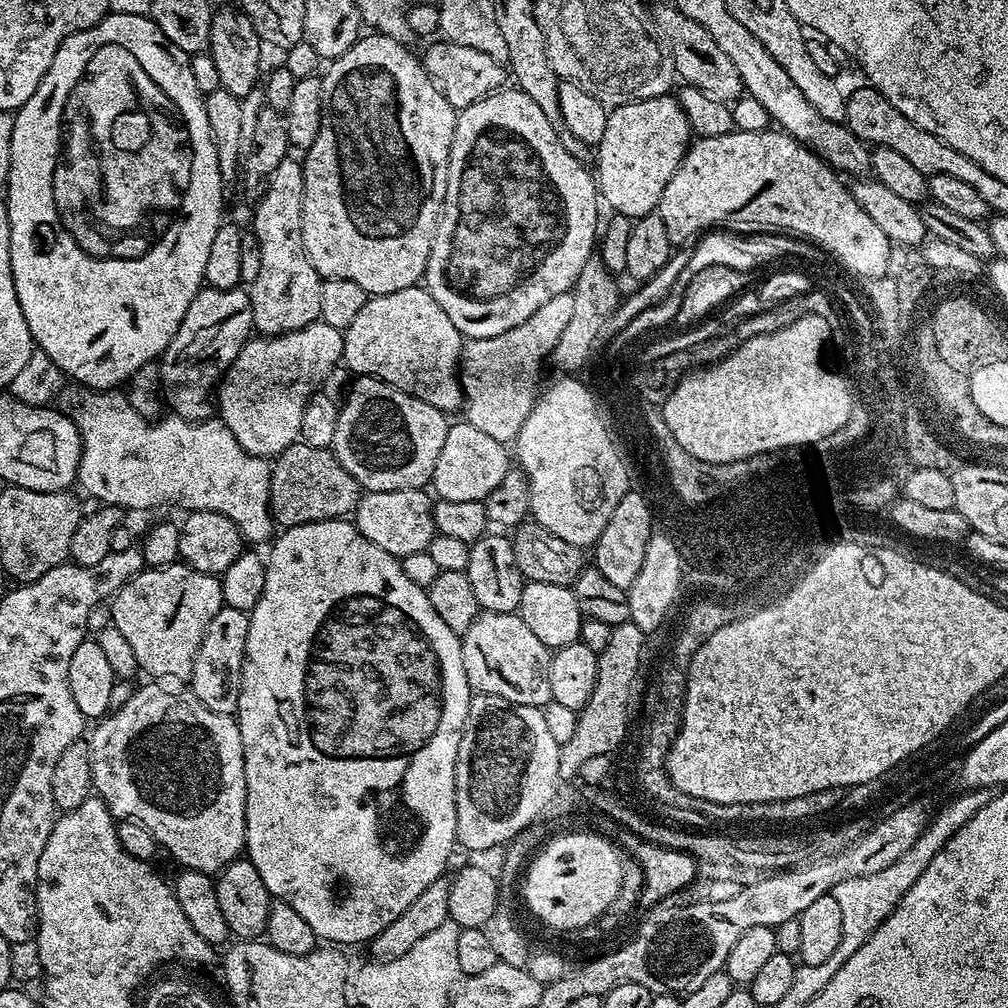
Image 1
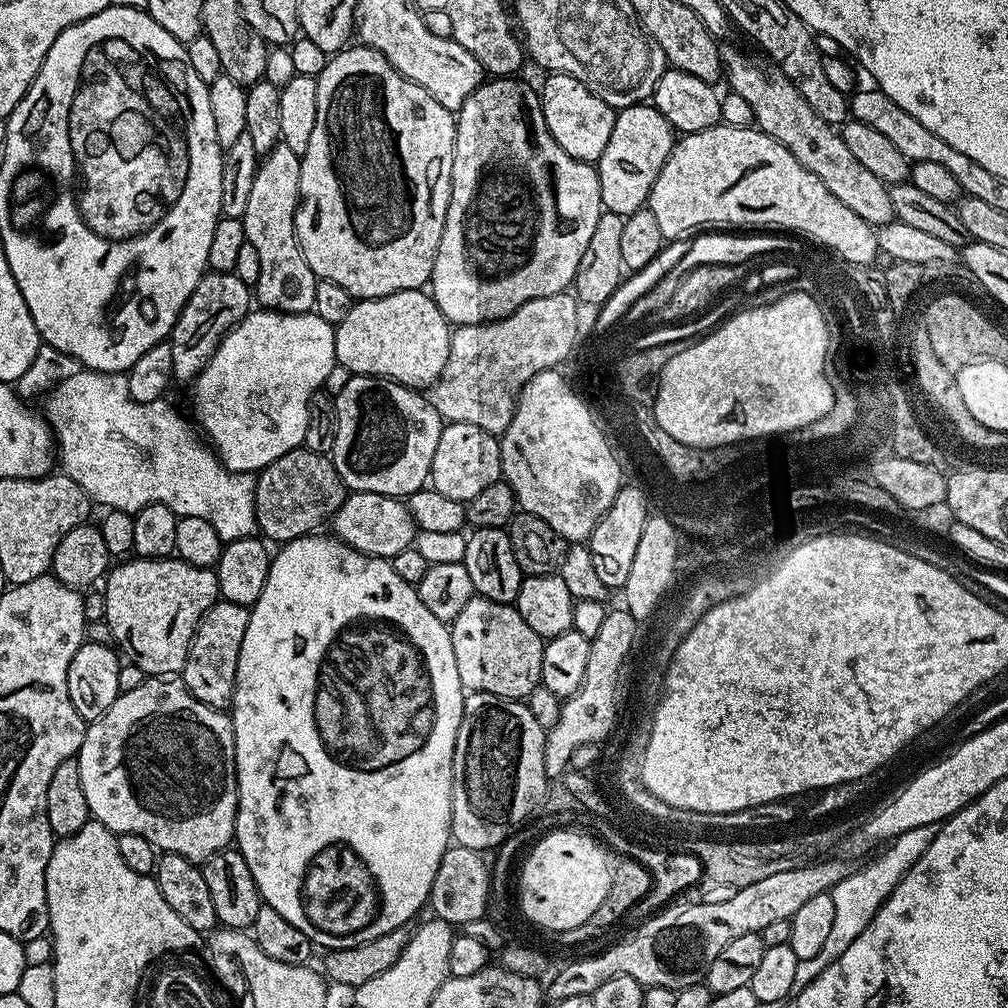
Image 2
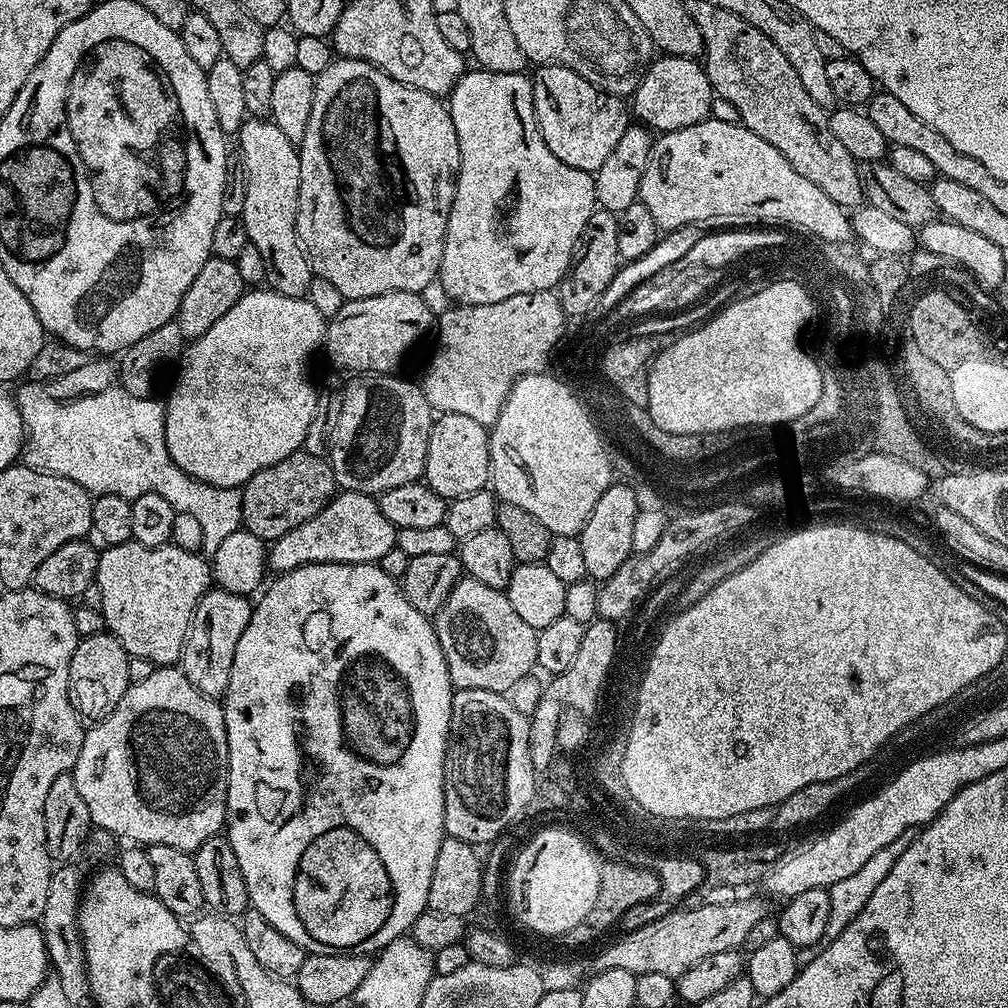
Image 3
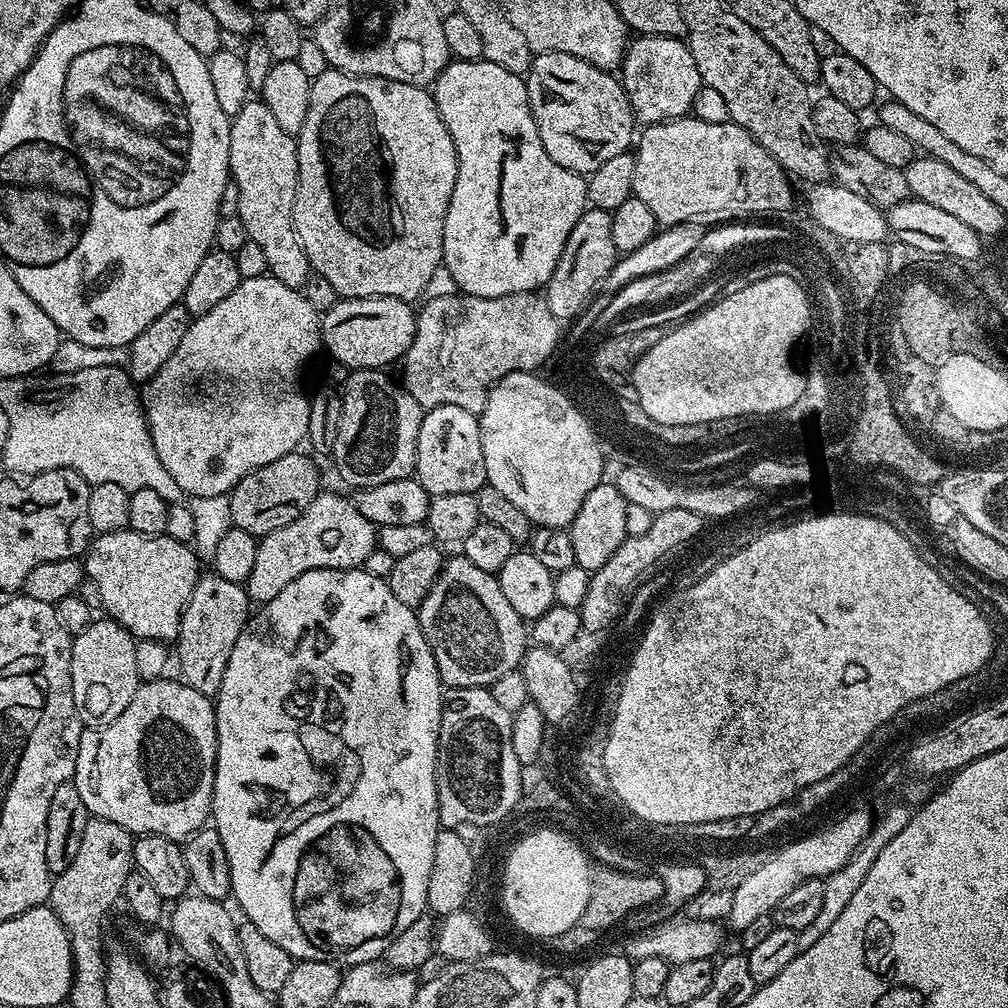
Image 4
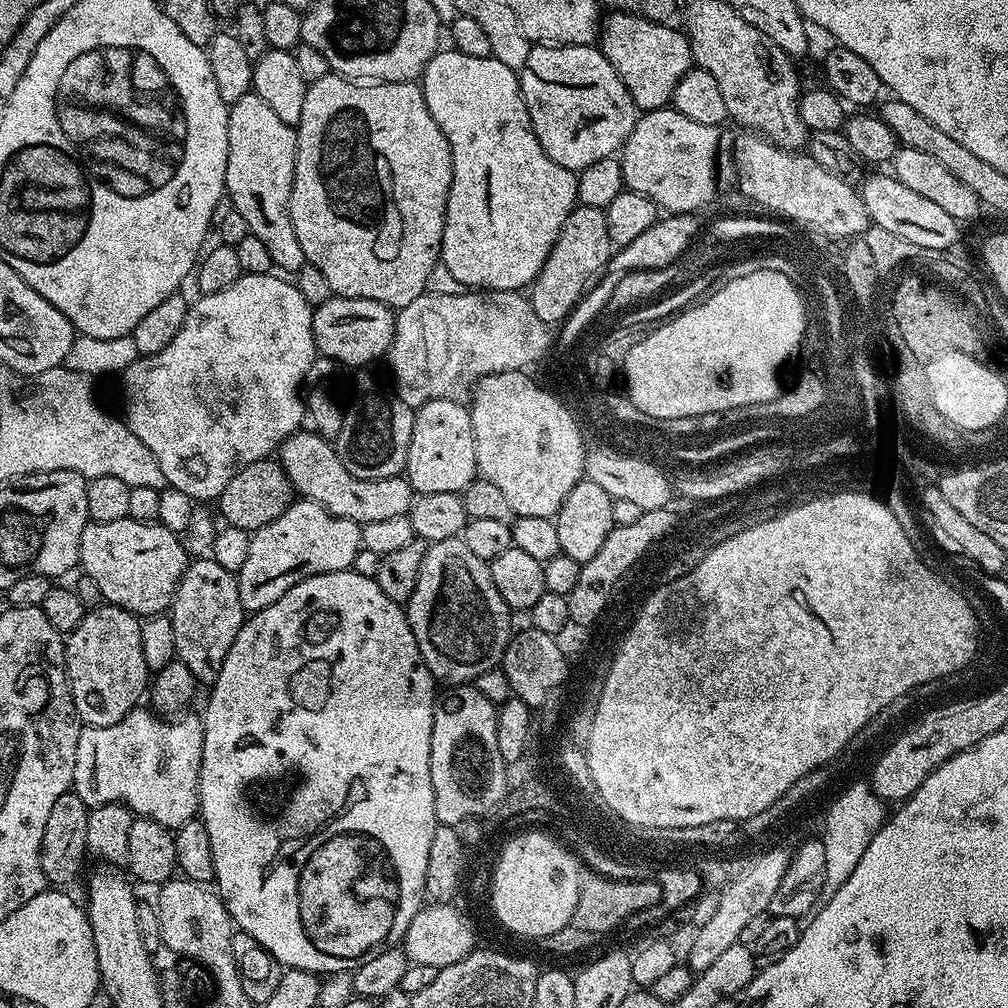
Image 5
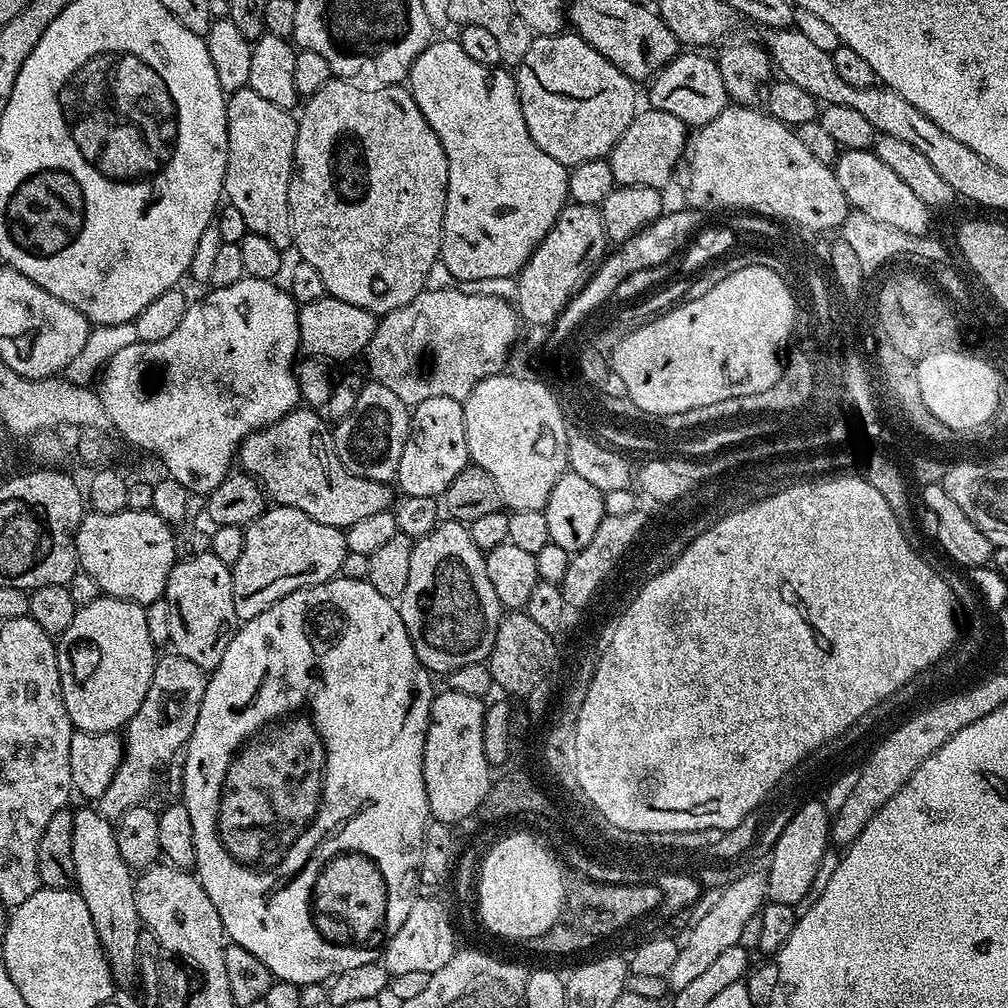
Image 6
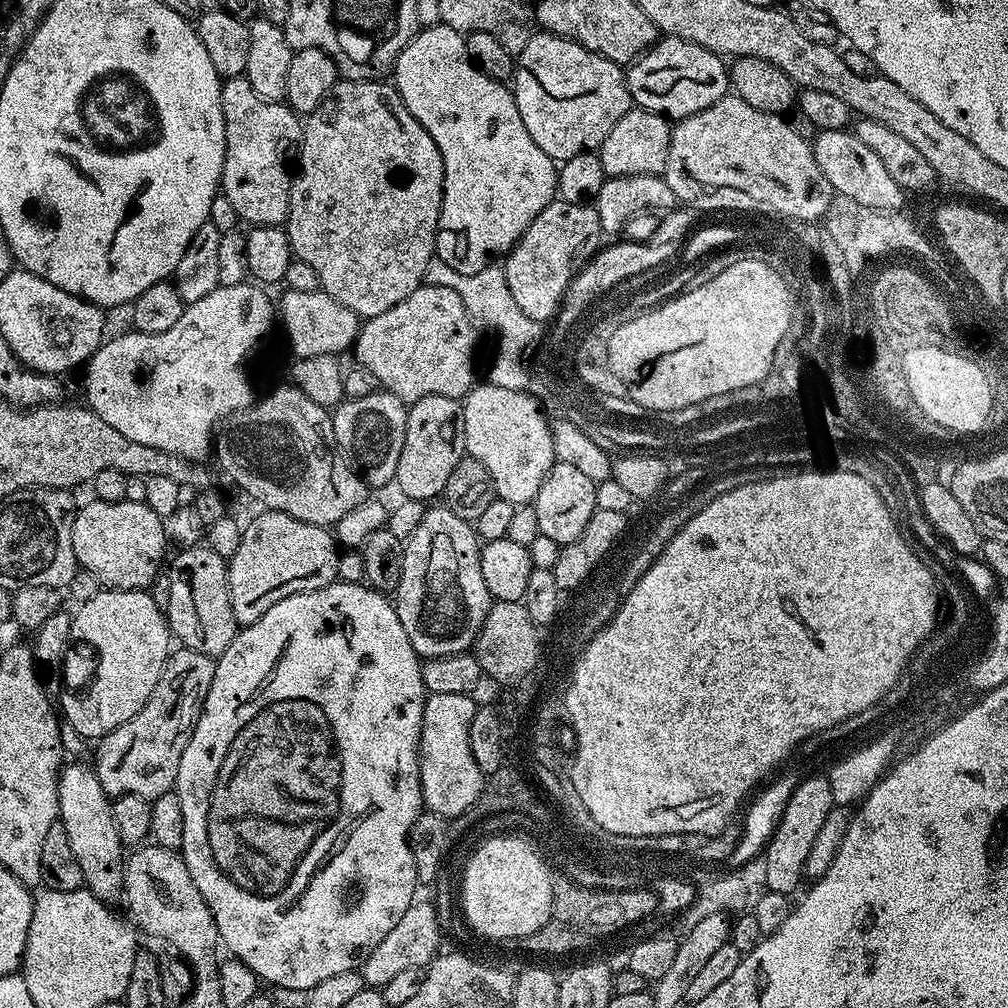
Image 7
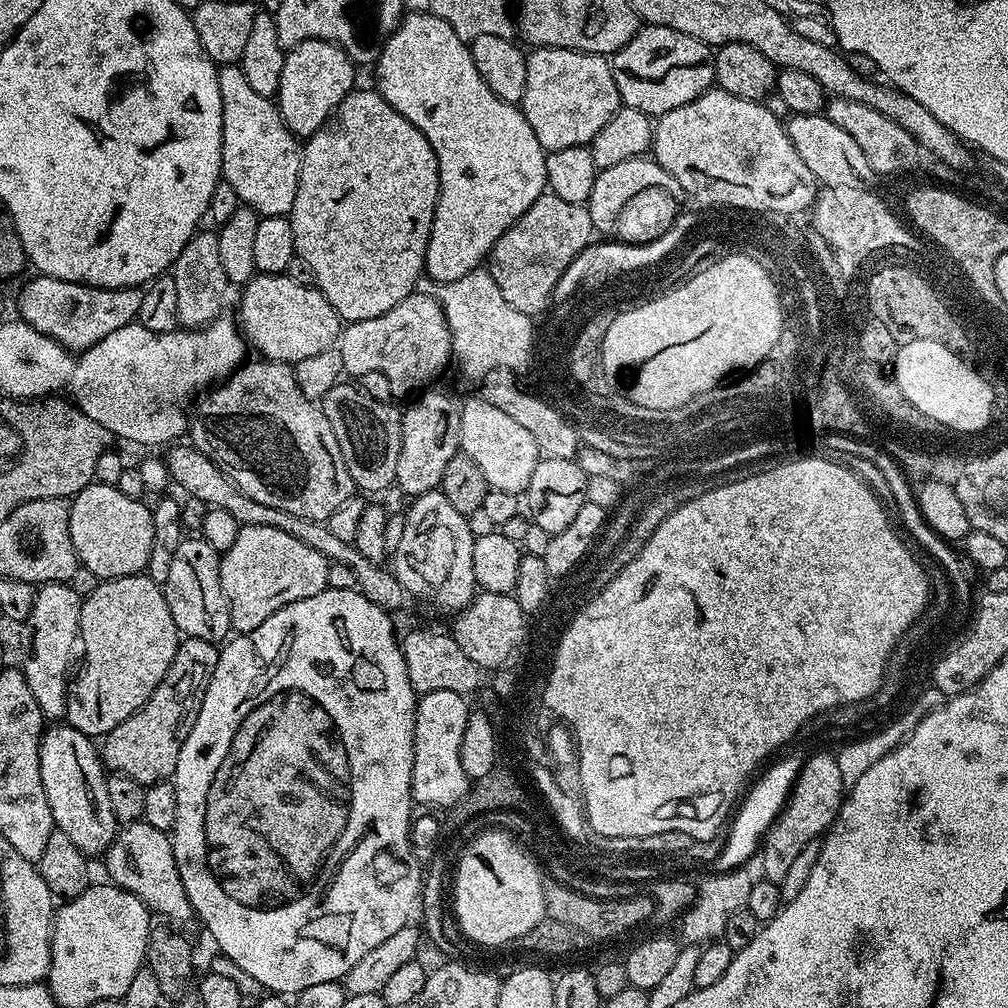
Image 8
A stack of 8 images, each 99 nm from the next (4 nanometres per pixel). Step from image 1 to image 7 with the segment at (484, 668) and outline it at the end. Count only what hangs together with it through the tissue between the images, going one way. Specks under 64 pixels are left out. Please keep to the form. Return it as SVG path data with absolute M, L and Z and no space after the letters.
M443 506L429 507L417 529L408 537L402 558L402 578L394 593L394 603L398 622L402 622L402 630L406 630L406 638L410 638L410 646L414 646L417 656L437 660L440 656L467 653L475 645L486 622L486 614L494 603L490 590L486 590L486 581L482 579L481 547L475 527Z

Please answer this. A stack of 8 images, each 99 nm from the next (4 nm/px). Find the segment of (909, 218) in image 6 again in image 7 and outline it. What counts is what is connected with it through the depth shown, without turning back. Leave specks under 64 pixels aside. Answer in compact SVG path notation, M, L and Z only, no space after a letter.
M817 131L811 146L814 162L818 162L818 170L822 170L829 188L835 195L883 212L895 212L905 207L904 189L898 186L898 182L894 182L894 178L890 178L886 166L882 166L878 157L863 142L858 142L858 138L851 131Z

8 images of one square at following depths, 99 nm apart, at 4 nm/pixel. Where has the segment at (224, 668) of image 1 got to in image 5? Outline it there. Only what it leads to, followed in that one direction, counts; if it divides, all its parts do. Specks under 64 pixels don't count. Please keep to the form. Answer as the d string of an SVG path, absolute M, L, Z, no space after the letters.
M211 558L193 559L176 588L170 615L174 626L176 659L182 661L186 670L190 670L190 674L194 674L201 685L215 684L218 674L222 674L222 662L226 662L226 654L230 654L230 646L234 646L234 638L238 638L238 630L242 630L246 619L242 598L238 598L236 576L222 570L222 566L218 566L218 562Z

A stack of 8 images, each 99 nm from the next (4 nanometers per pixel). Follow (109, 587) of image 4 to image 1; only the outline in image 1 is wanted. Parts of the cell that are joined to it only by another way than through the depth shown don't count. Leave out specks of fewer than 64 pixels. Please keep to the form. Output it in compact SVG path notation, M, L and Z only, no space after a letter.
M177 562L166 568L145 567L144 571L127 580L116 595L111 597L112 623L126 637L126 642L134 649L134 658L138 658L138 669L141 673L149 672L149 677L169 676L172 680L187 681L192 674L194 658L198 654L198 646L202 646L202 638L206 634L206 626L210 626L214 614L225 607L224 595L219 579L211 572L199 572L190 565Z

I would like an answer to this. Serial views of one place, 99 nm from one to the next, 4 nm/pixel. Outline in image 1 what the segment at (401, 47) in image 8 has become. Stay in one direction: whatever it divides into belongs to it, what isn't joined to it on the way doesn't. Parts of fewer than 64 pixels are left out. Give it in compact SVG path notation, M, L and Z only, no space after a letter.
M515 86L459 109L450 146L444 209L434 230L423 283L461 337L477 340L506 334L506 330L522 326L550 298L575 288L582 266L598 244L598 184L584 167L562 146L542 109Z

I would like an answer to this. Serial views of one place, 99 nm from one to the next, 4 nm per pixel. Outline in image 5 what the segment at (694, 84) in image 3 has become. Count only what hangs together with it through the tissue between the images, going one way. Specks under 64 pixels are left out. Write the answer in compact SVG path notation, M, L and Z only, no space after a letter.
M612 10L603 17L600 26L598 47L610 62L610 66L614 66L618 78L622 78L630 98L635 102L637 109L641 113L653 112L659 108L669 107L679 80L694 68L691 42L679 27L678 29L671 28L670 25L671 23L668 22L647 20L641 16L634 15L632 12L617 12Z

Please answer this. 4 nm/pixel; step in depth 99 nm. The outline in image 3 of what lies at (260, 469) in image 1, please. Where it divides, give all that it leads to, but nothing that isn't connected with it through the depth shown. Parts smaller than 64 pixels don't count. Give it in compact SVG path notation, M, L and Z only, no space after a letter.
M92 358L86 366L74 370L74 374L66 374L62 378L54 378L53 380L29 379L29 384L21 383L20 389L15 389L14 395L16 405L20 411L20 417L24 423L24 446L22 449L22 460L29 468L36 468L39 472L53 472L56 476L65 476L74 482L78 482L78 486L82 486L93 497L102 495L121 495L128 501L134 501L142 494L162 494L162 498L166 498L166 502L170 502L170 506L177 512L188 512L193 518L198 518L198 523L202 525L202 542L204 543L203 551L210 554L214 550L218 550L218 545L224 541L229 534L241 531L243 522L243 498L240 488L219 488L218 486L210 486L206 482L194 479L190 474L183 472L179 466L170 458L170 454L166 450L166 434L164 433L164 404L159 399L139 400L134 398L134 394L130 394L130 390L126 390L126 386L122 386L120 381L120 373L117 365L112 364L108 358Z

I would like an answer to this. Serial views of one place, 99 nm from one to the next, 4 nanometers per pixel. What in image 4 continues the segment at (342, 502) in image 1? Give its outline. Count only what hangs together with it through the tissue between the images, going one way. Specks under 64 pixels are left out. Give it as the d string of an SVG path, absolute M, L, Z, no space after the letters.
M297 450L283 455L277 461L260 467L247 475L246 478L242 478L237 482L228 496L231 502L233 527L245 530L251 536L259 538L268 533L273 533L274 530L281 529L282 526L289 525L294 518L300 516L301 511L319 495L322 488L322 485L320 485L320 474L317 466L314 464L315 459L313 457L310 457L310 459L302 453L303 451Z

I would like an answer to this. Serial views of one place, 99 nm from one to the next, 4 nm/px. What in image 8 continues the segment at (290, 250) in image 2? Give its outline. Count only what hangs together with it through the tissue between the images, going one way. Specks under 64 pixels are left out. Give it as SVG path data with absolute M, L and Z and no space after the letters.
M239 64L223 65L218 71L218 94L222 94L222 173L223 183L234 186L241 205L253 208L257 216L288 216L294 206L300 181L301 141L280 117L280 109L269 97L258 94L246 82Z

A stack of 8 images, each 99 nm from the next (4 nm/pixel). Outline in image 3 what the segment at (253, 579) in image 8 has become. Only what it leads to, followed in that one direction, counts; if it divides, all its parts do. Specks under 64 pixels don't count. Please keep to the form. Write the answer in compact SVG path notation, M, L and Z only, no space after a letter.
M344 490L334 495L312 520L302 523L272 542L268 548L268 566L273 573L283 574L301 564L375 564L382 558L382 554L386 554L386 550L396 547L397 531L390 518L382 514L379 499L375 495Z

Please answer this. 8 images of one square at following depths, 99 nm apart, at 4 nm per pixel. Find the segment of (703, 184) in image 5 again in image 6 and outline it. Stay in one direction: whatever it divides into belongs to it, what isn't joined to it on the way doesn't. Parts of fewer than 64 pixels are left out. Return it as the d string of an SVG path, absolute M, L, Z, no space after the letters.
M648 106L637 111L630 126L626 126L626 134L618 138L618 142L608 153L606 159L614 174L617 185L650 186L667 189L672 180L672 171L681 167L690 143L690 132L686 125L674 116L660 109Z

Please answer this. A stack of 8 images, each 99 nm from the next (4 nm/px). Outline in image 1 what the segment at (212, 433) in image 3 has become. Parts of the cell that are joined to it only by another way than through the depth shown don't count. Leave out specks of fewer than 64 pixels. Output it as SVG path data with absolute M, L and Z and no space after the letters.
M323 322L308 324L280 336L250 338L234 358L218 385L218 416L250 454L275 458L298 440L297 433L264 432L264 411L277 408L276 420L282 427L299 429L300 413L306 402L323 385L326 374L344 358L344 333Z

